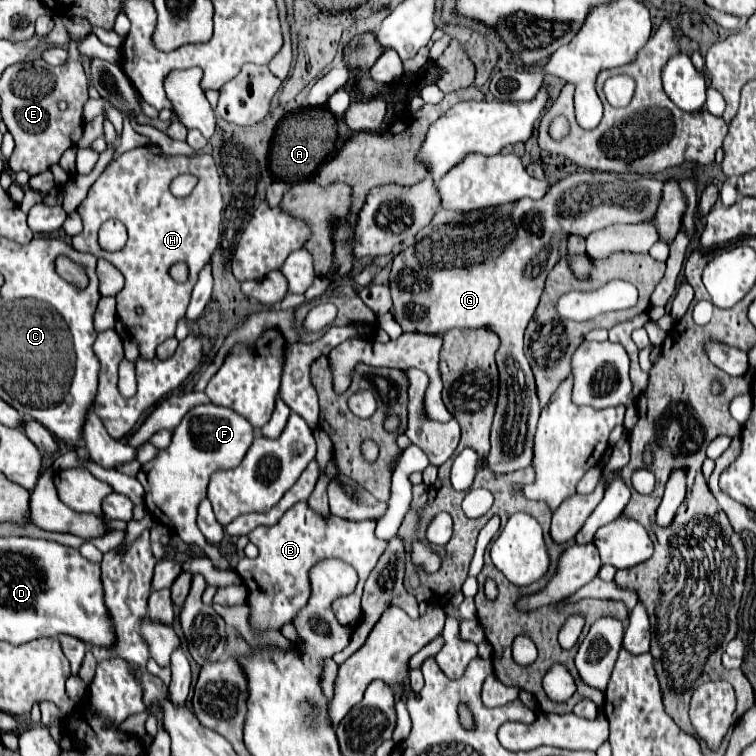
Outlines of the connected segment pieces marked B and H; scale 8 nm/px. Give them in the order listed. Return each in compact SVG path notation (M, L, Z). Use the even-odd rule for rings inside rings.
M306 501L290 507L278 525L274 527L258 527L248 533L248 539L260 549L256 559L240 559L236 565L238 575L242 577L248 589L248 607L250 617L248 623L256 633L264 633L268 629L280 631L284 623L292 623L298 611L310 599L310 569L322 559L342 559L344 563L354 565L358 573L358 585L354 593L338 597L332 603L332 611L340 625L350 625L360 615L360 597L362 585L368 579L370 571L378 563L380 555L386 551L388 541L382 541L374 535L376 521L344 521L338 517L320 517L314 513Z
M158 145L130 149L108 163L90 187L88 197L78 205L76 211L82 217L84 229L72 237L72 247L110 261L124 275L124 289L116 295L116 315L126 333L142 343L142 359L155 358L158 345L174 337L176 323L186 313L198 273L210 263L212 253L220 245L223 209L220 174L212 155L166 155ZM182 173L192 173L200 181L192 195L180 199L170 193L170 183ZM108 219L118 219L128 229L128 243L118 253L108 253L98 245L98 229ZM174 263L188 265L186 283L170 277ZM136 307L144 309L142 317L138 317Z

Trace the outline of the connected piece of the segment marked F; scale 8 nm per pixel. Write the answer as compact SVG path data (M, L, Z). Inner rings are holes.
M206 403L190 409L172 431L172 443L158 451L152 461L144 463L136 475L146 491L146 507L150 515L174 531L184 543L206 547L206 539L196 525L196 515L200 501L206 497L208 481L216 471L226 471L240 465L252 445L252 439L254 429L250 429L250 423L228 407Z

